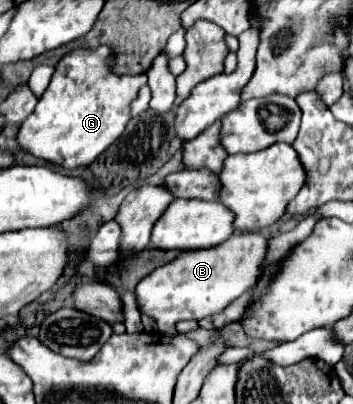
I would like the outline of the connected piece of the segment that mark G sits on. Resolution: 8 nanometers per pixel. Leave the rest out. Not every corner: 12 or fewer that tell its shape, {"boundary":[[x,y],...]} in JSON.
{"boundary":[[108,45],[68,53],[18,147],[90,165],[130,121],[146,75]]}

